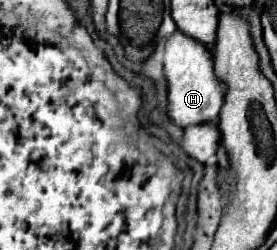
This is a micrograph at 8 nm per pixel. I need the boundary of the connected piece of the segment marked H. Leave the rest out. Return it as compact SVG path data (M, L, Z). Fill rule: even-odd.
M174 30L166 38L164 72L168 78L168 114L178 126L186 128L192 124L208 122L220 114L226 86L218 82L218 76L214 74L214 52L208 46L202 46L202 42L182 34L180 30Z

